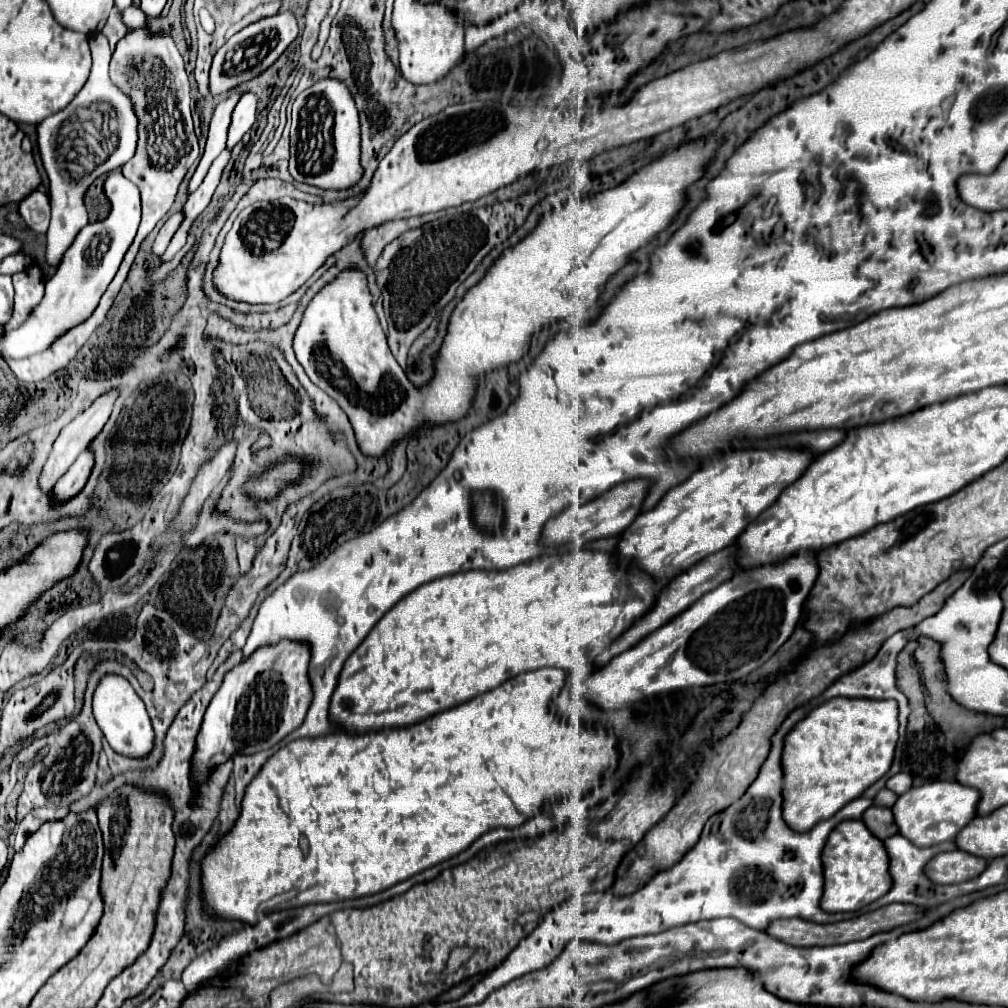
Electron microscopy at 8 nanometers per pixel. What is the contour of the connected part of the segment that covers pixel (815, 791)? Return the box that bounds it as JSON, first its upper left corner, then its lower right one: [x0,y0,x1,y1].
[784,698,896,832]

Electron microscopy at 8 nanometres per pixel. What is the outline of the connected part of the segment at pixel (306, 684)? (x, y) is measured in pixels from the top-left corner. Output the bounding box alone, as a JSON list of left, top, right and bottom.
[194,640,312,784]

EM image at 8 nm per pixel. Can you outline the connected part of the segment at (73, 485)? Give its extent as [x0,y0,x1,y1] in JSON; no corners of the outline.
[54,450,94,500]

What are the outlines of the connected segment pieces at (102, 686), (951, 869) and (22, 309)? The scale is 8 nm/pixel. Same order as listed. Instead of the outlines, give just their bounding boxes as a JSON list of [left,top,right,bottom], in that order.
[[92,674,154,758],[924,850,986,884],[4,264,44,334]]

